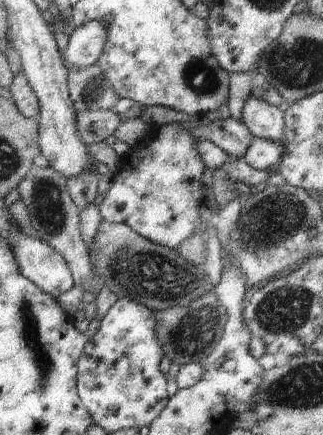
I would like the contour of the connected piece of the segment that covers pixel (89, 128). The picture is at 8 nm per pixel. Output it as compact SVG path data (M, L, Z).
M113 110L81 111L81 113L77 112L76 127L79 127L81 139L87 145L91 145L111 137L125 121Z

